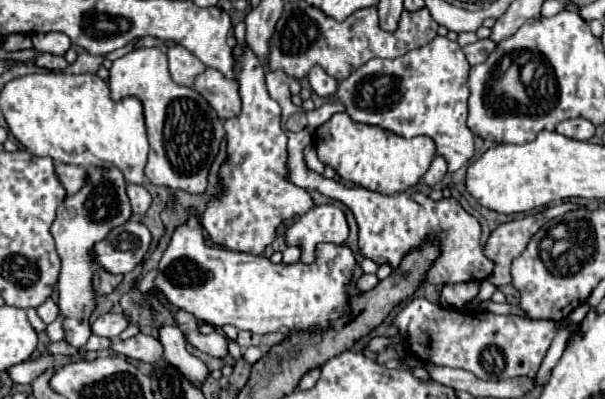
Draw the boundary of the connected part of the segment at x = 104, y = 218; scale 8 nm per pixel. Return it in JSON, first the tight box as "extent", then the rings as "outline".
{"extent":[51,168,131,348],"outline":[[[91,168],[87,176],[87,184],[73,194],[71,198],[65,198],[63,204],[57,208],[57,218],[51,226],[51,234],[57,244],[57,252],[61,258],[61,274],[57,282],[59,290],[59,312],[63,314],[63,330],[65,340],[77,348],[83,348],[85,342],[91,336],[89,328],[89,316],[95,308],[95,292],[91,284],[93,276],[93,244],[107,238],[111,228],[121,226],[131,216],[131,204],[125,194],[125,178],[119,170],[99,170]]]}

